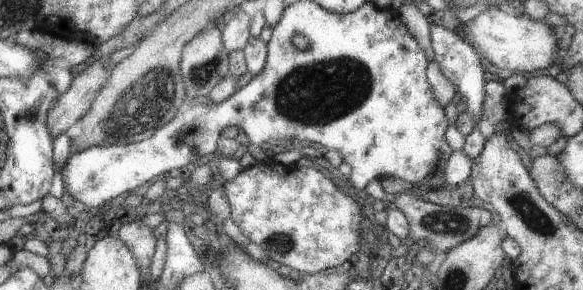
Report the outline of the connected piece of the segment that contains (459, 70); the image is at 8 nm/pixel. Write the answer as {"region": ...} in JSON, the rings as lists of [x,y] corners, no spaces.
{"region":[[[431,23],[430,35],[432,47],[435,52],[434,59],[441,66],[443,74],[451,80],[453,89],[461,94],[462,101],[467,105],[467,112],[473,116],[475,122],[481,118],[483,110],[483,98],[485,98],[485,76],[483,58],[469,41],[467,41],[458,30],[450,30],[438,24]]]}

